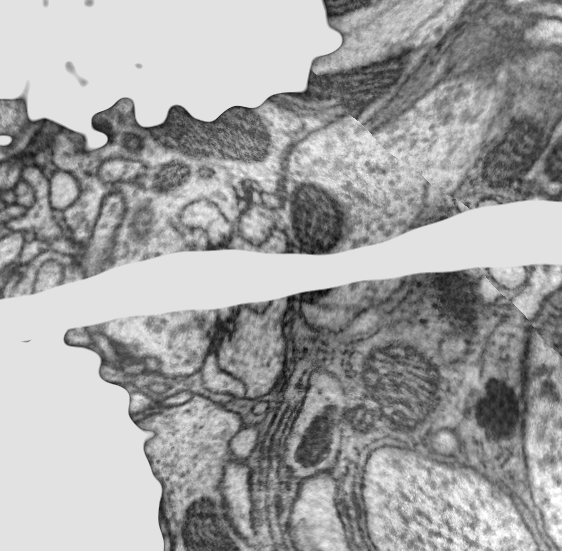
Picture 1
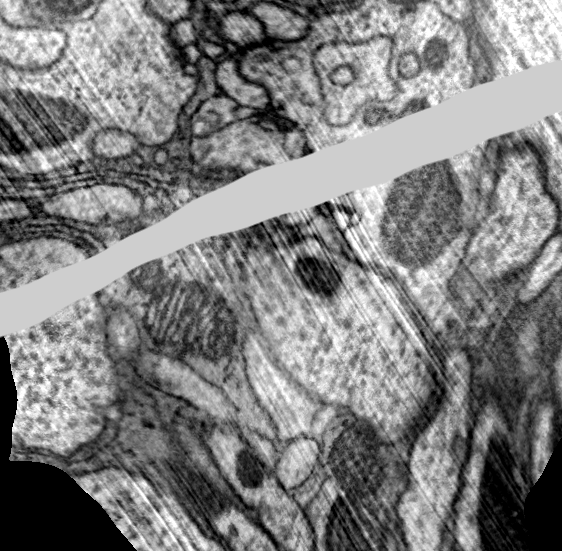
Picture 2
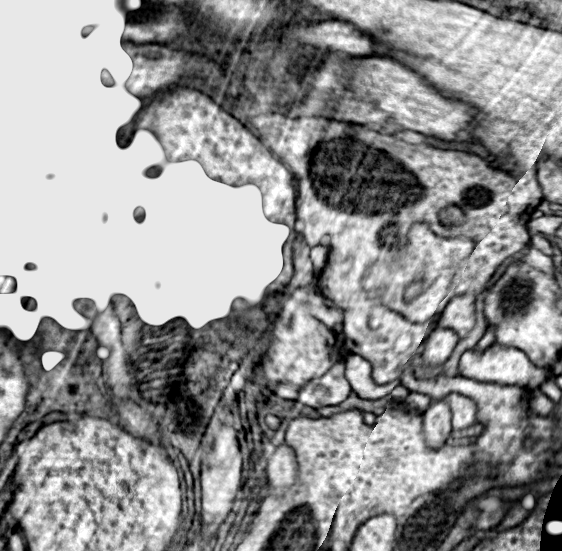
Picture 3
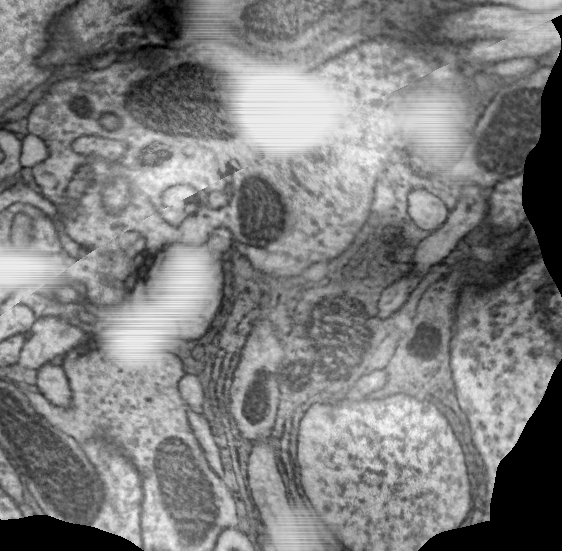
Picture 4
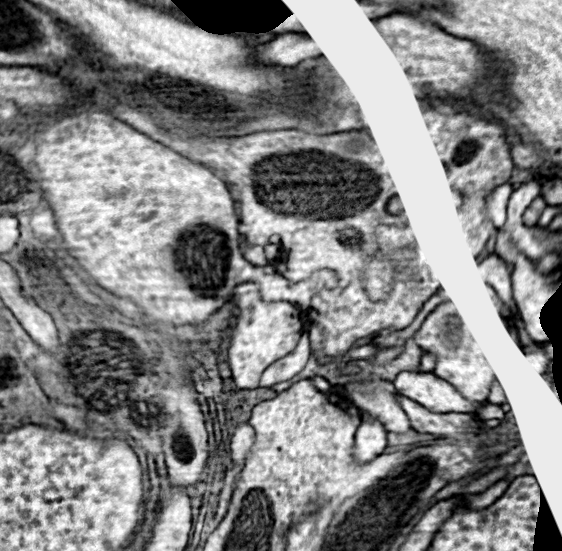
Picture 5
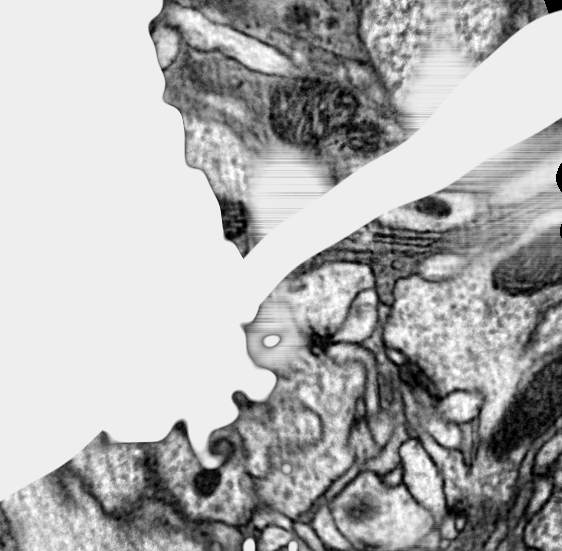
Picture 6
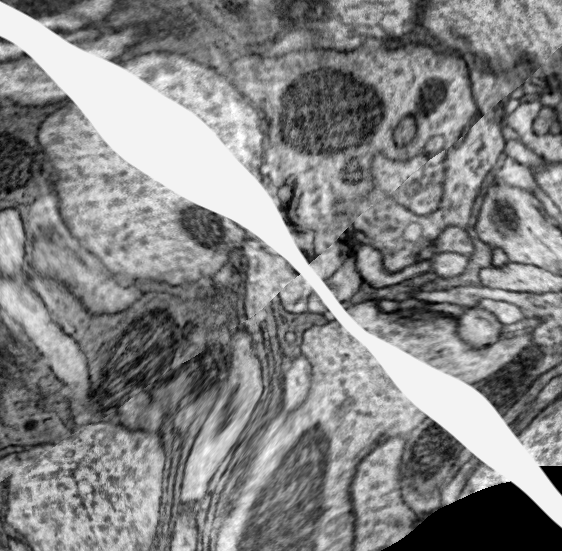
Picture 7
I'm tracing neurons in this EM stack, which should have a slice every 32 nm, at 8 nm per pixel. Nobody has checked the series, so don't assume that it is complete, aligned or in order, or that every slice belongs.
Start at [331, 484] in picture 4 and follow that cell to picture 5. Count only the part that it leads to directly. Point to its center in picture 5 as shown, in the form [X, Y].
[38, 512]

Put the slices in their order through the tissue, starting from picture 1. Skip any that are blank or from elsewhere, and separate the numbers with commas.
1, 4, 5, 6, 7, 3, 2

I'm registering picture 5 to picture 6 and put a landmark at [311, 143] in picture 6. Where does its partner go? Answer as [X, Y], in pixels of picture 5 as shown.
[142, 367]

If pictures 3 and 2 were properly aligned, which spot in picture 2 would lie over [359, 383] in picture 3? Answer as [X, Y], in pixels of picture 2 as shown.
[235, 89]

